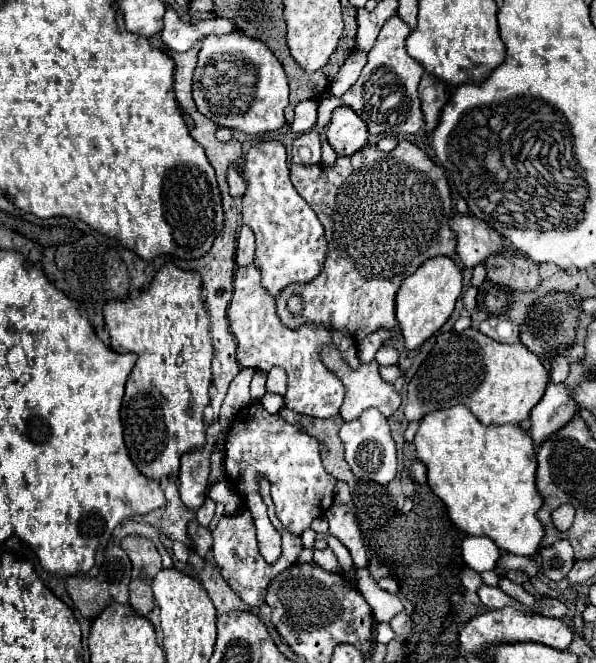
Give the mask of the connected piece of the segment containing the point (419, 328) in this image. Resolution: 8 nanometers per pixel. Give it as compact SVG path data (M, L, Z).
M446 256L426 260L412 276L404 278L396 294L396 320L400 322L406 348L410 350L418 348L450 318L460 292L462 292L462 272L456 266L456 262Z

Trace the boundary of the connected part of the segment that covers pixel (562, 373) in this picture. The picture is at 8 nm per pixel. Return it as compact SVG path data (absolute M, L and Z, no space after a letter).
M558 356L554 362L552 362L552 368L550 368L550 374L552 374L552 382L564 382L564 378L566 378L566 374L568 374L568 366L566 366L568 362L564 360L564 356Z

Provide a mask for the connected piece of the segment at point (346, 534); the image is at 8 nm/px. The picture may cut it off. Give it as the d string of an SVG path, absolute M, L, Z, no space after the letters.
M334 502L334 506L326 510L326 518L330 522L330 534L336 536L350 550L354 558L354 566L364 568L364 564L368 562L366 548L362 542L362 534L360 534L360 526L354 510L348 504Z

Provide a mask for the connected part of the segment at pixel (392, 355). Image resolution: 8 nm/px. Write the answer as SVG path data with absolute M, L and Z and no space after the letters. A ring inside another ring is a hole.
M382 346L378 352L376 352L376 360L380 366L390 366L390 364L396 364L398 362L398 354L392 346Z

